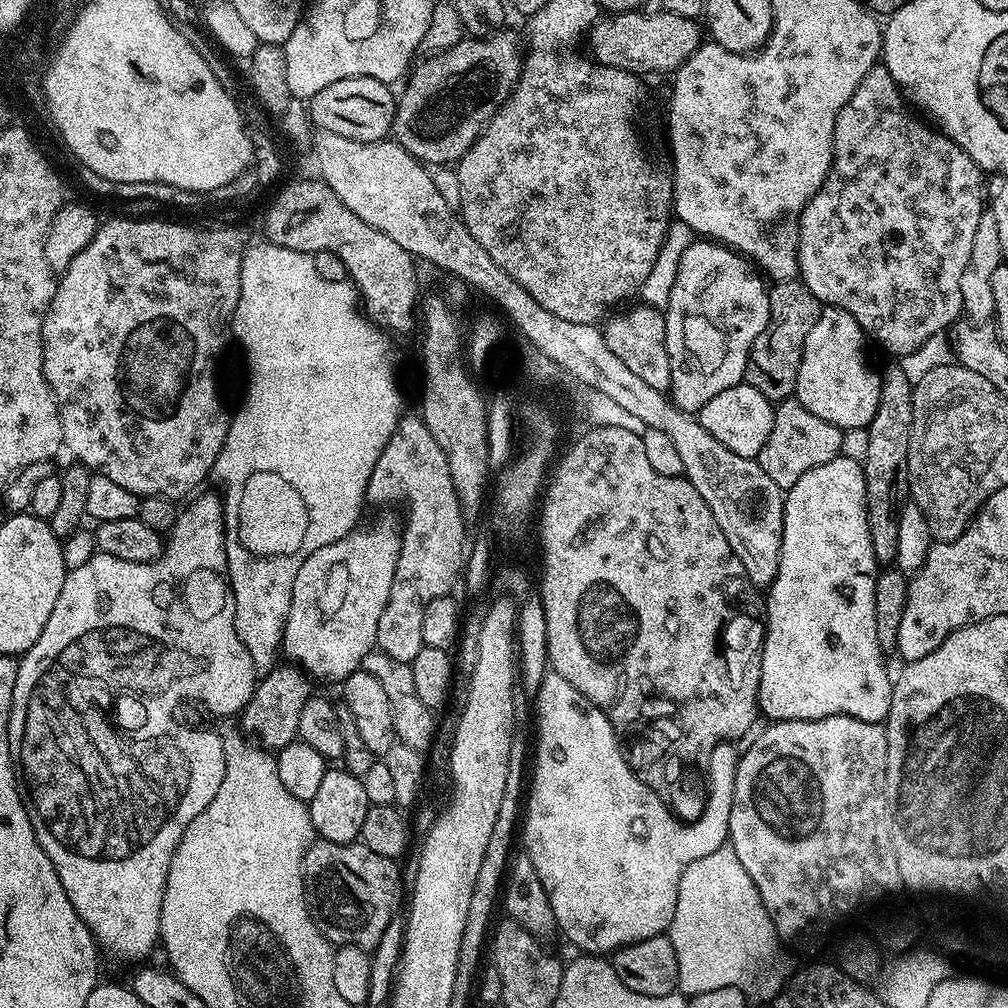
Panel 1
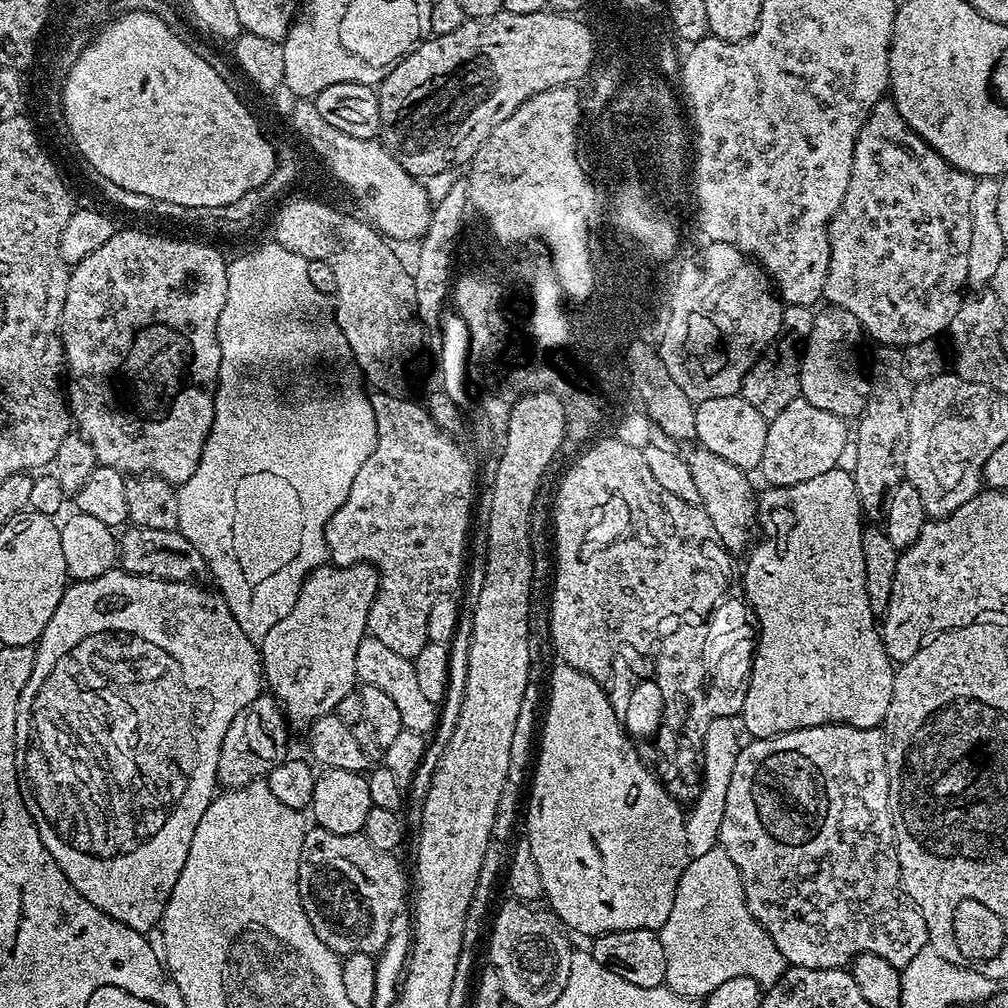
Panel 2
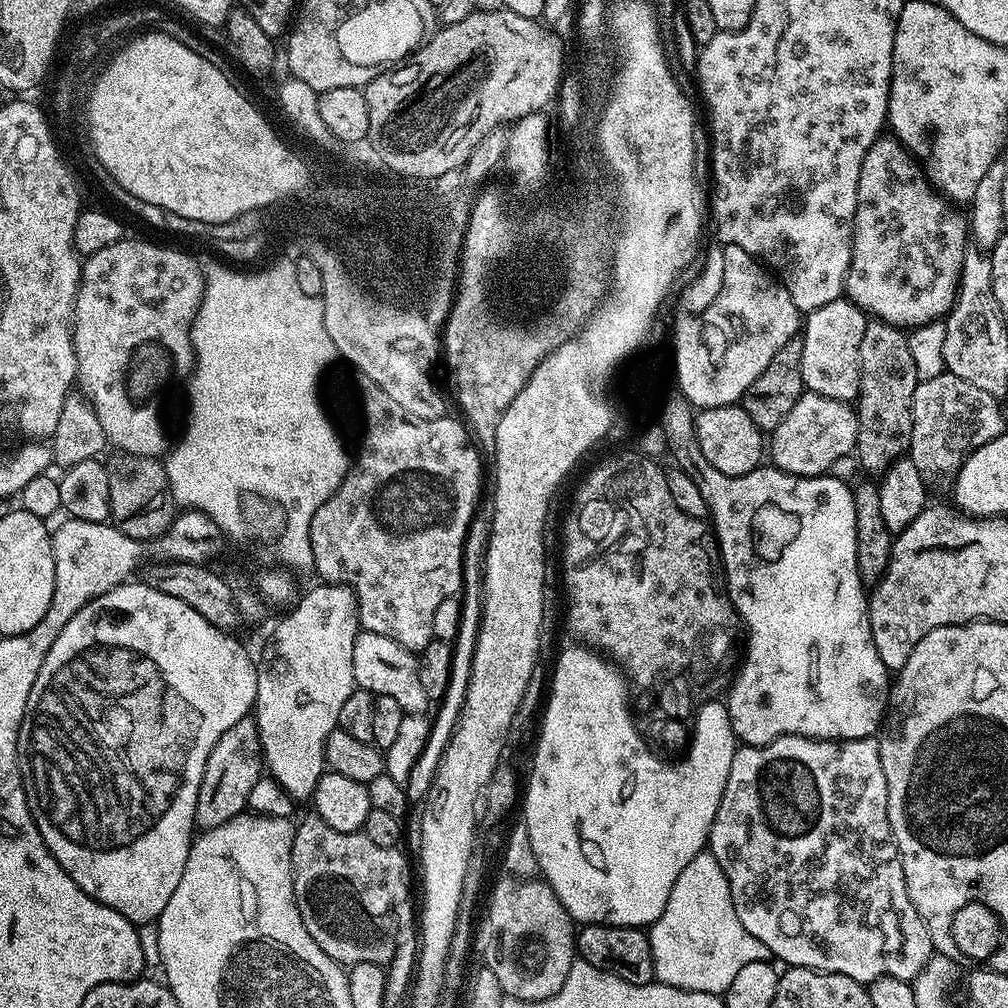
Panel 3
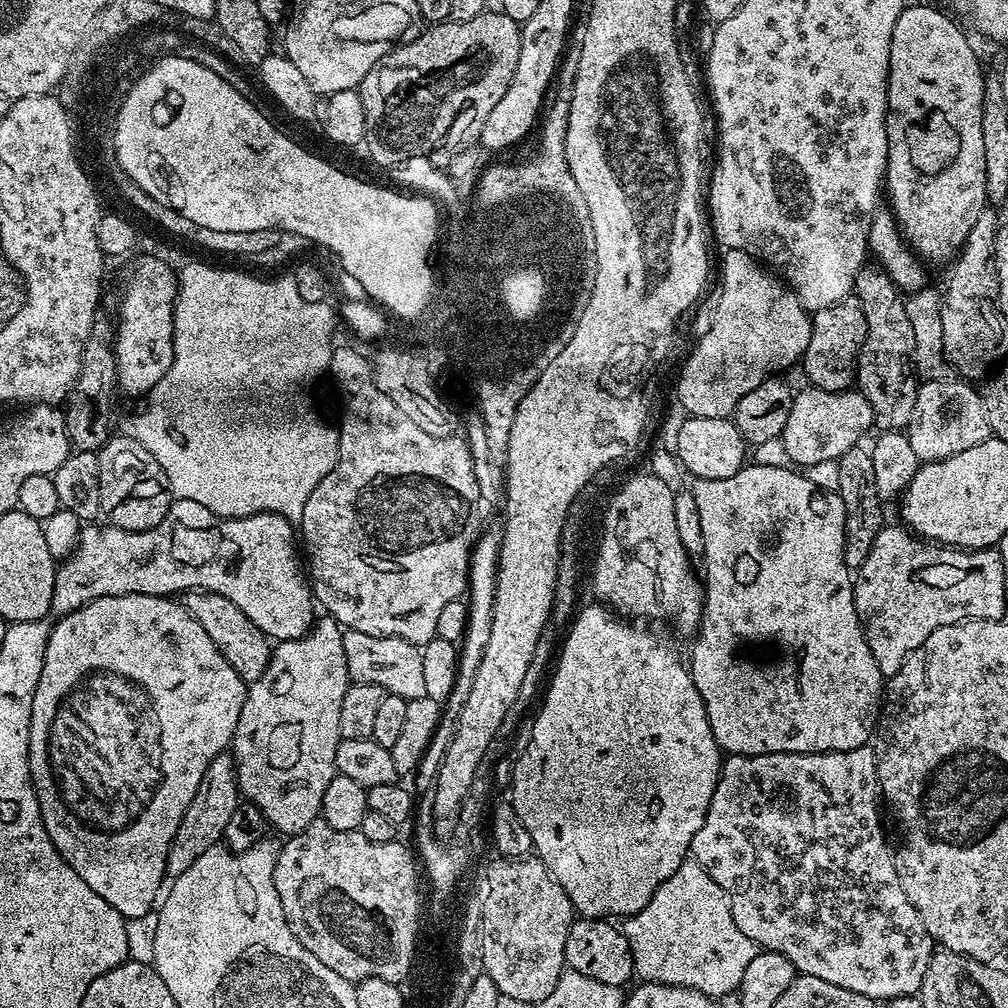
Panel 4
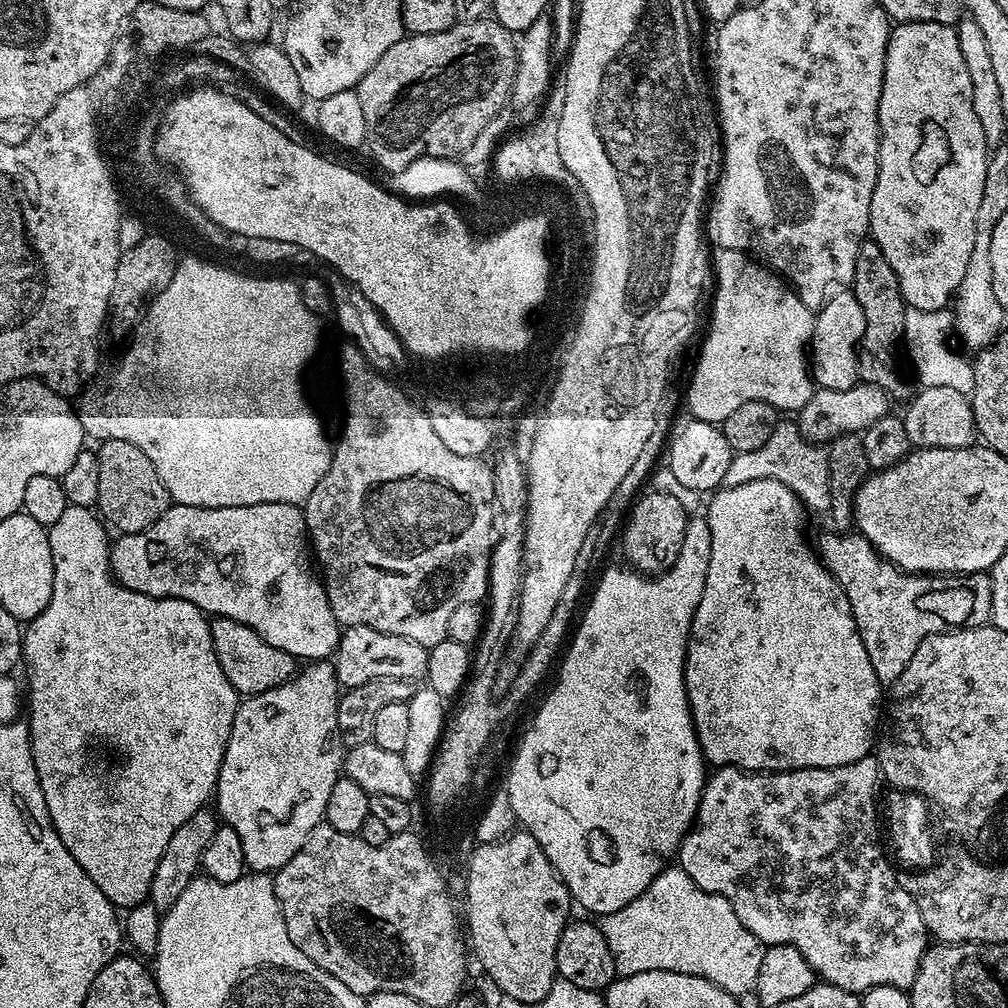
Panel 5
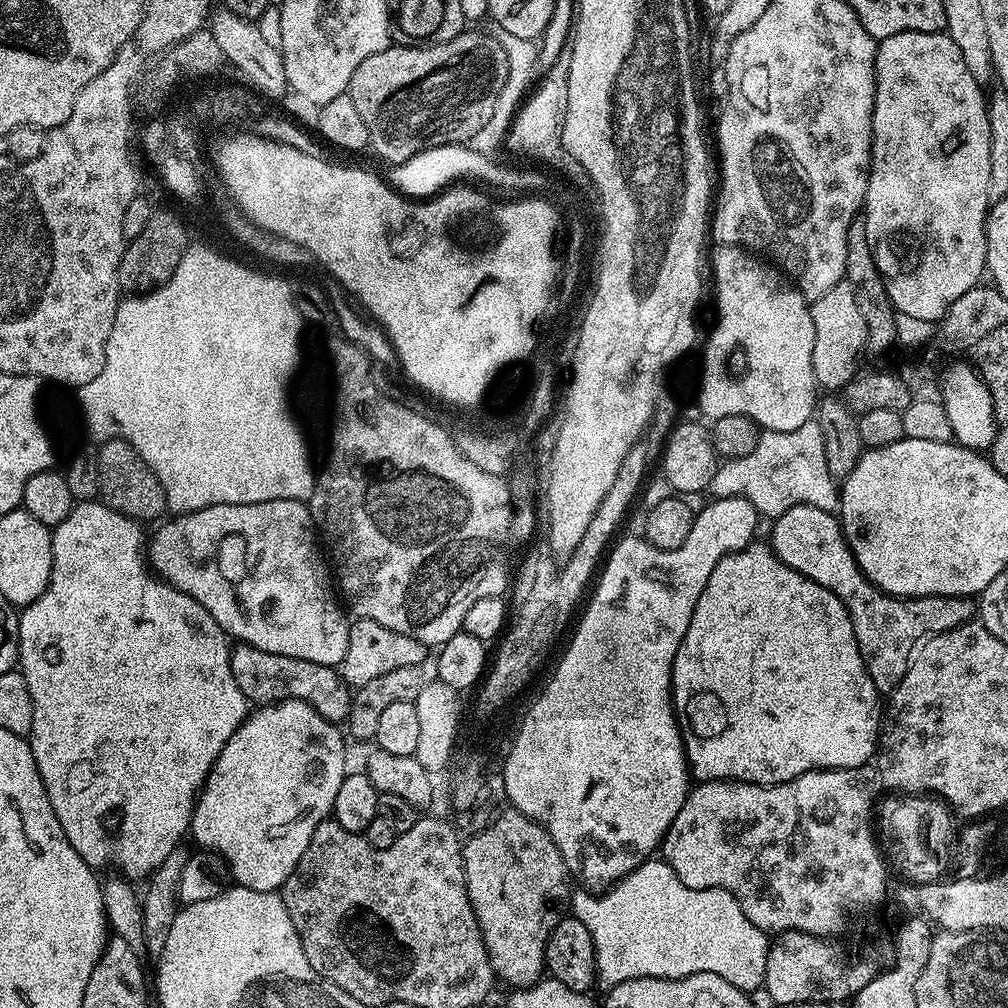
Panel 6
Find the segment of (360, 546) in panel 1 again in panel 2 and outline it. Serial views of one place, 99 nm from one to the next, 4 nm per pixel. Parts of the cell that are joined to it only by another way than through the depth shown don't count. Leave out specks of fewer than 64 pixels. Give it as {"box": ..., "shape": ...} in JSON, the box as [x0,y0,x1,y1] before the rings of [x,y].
{"box":[258,562,380,722],"shape":[[[325,562],[309,572],[298,594],[298,602],[286,618],[275,624],[266,634],[258,651],[262,661],[262,676],[276,698],[290,708],[292,715],[311,722],[319,716],[327,716],[337,711],[336,707],[357,687],[356,655],[358,646],[368,632],[368,615],[376,594],[380,591],[380,573],[371,563],[353,562],[347,567],[333,566]]]}

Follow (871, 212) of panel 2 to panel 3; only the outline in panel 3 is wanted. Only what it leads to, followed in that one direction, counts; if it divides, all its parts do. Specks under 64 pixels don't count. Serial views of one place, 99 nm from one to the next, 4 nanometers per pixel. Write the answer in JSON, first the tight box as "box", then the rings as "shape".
{"box":[844,135,970,330],"shape":[[[881,135],[879,140],[870,146],[866,158],[862,162],[862,174],[858,174],[858,206],[852,219],[852,257],[850,258],[850,270],[848,277],[844,280],[847,299],[857,304],[865,314],[877,320],[885,320],[895,328],[911,330],[922,326],[931,320],[947,317],[952,310],[952,303],[956,300],[956,289],[960,282],[960,271],[964,254],[970,244],[970,224],[959,207],[953,206],[941,193],[937,192],[928,182],[924,175],[924,169],[913,160],[912,156],[900,144],[899,140],[891,135]]]}

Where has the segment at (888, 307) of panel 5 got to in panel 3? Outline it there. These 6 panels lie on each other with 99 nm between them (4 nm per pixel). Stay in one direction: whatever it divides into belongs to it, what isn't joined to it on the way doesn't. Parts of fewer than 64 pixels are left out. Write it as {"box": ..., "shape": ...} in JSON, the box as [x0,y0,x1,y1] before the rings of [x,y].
{"box":[854,319,917,474],"shape":[[[869,319],[866,334],[862,334],[860,343],[860,395],[854,404],[858,418],[854,456],[861,469],[883,474],[894,461],[901,459],[909,451],[912,442],[912,403],[917,383],[914,357],[910,355],[905,329],[895,328],[885,320]]]}

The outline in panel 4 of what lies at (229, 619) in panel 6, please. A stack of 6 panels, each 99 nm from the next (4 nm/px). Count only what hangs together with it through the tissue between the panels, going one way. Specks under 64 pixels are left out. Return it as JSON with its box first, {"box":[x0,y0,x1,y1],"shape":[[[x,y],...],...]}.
{"box":[51,498,314,642],"shape":[[[176,498],[173,499],[166,518],[162,518],[158,526],[145,532],[131,532],[111,526],[99,528],[98,525],[99,523],[92,522],[81,527],[74,551],[56,569],[51,610],[53,617],[68,616],[71,612],[77,612],[83,604],[103,596],[142,594],[172,598],[185,592],[202,591],[230,598],[230,602],[238,605],[242,614],[246,614],[246,618],[250,618],[250,622],[254,622],[258,630],[262,630],[265,636],[276,642],[305,636],[314,623],[314,597],[298,551],[298,532],[293,521],[284,516],[273,512],[259,512],[235,520],[214,514],[198,502]]]}

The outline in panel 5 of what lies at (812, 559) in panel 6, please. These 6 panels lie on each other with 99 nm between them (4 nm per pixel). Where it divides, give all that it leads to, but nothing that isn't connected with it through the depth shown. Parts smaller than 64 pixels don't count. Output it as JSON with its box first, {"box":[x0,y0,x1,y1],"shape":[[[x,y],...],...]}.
{"box":[818,532,992,686],"shape":[[[828,532],[821,538],[818,543],[818,555],[828,572],[842,586],[842,590],[846,594],[846,598],[850,602],[850,610],[854,614],[854,622],[858,634],[862,638],[862,646],[866,646],[866,654],[870,654],[870,666],[874,666],[874,674],[878,678],[878,682],[882,686],[891,686],[898,678],[898,674],[902,674],[902,670],[906,670],[906,662],[910,662],[910,658],[914,658],[914,650],[919,646],[927,636],[933,636],[939,632],[947,632],[954,628],[976,628],[979,624],[989,623],[992,615],[992,607],[990,606],[990,582],[991,575],[988,572],[970,572],[967,574],[913,574],[911,572],[903,572],[901,568],[895,568],[889,560],[884,559],[876,547],[871,544],[868,539],[859,534],[853,536],[839,536],[836,532]]]}

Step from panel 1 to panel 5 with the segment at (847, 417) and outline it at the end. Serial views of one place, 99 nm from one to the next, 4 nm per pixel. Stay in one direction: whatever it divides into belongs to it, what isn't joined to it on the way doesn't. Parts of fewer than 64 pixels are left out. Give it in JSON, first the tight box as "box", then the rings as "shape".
{"box":[810,290,866,390],"shape":[[[849,290],[830,298],[830,302],[815,313],[815,317],[816,325],[810,345],[810,375],[815,387],[850,390],[860,380],[856,352],[860,349],[860,339],[866,330],[862,306],[858,306],[858,298]]]}

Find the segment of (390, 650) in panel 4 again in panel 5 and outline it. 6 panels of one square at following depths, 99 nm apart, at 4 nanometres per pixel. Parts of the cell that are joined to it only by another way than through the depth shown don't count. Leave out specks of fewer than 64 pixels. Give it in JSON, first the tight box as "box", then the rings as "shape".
{"box":[334,626,428,690],"shape":[[[350,626],[341,631],[334,667],[336,683],[344,690],[374,679],[402,678],[420,682],[428,675],[428,649],[398,634],[382,634],[382,630],[374,630],[374,626]]]}

